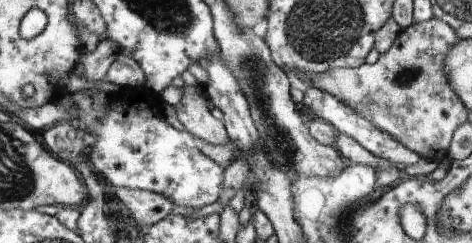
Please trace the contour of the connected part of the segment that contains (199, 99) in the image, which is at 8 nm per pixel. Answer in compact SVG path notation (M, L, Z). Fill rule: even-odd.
M200 85L186 89L181 103L173 105L175 114L183 129L192 133L197 140L205 140L213 145L230 141L226 125L213 117L209 103L211 100Z

